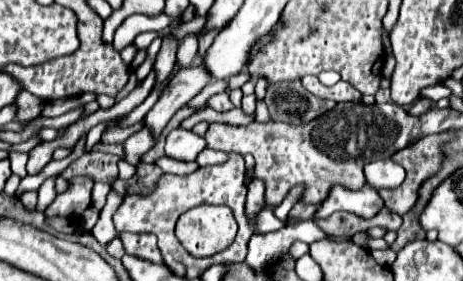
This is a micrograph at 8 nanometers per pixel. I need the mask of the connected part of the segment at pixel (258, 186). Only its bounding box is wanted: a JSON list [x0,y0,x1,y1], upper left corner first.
[247,179,265,217]

